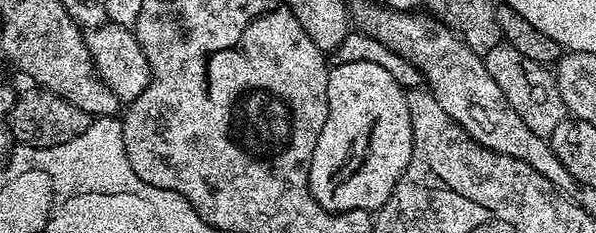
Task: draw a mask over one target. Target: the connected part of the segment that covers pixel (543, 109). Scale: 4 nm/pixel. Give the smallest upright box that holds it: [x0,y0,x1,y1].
[483,42,569,140]

